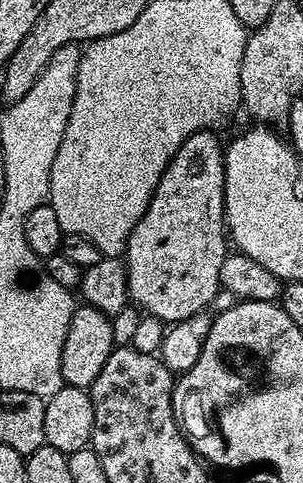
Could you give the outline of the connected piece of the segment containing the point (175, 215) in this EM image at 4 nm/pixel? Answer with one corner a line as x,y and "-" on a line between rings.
198,129
173,155
169,167
149,199
145,215
133,227
127,240
125,264
127,267
127,296
146,316
174,323
206,310
221,288
221,263
229,252
229,234
223,215
223,154
224,142
214,137
211,129

